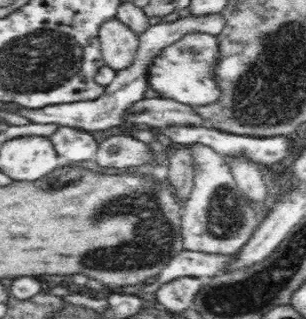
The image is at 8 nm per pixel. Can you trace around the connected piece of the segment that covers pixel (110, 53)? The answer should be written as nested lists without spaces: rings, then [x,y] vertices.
[[[110,18],[99,30],[104,64],[116,72],[128,68],[136,56],[139,36],[120,19]]]

